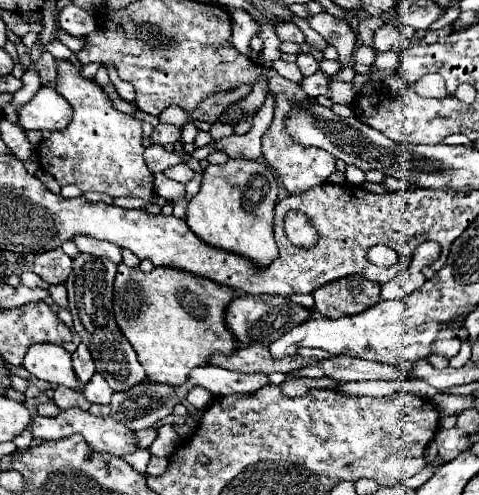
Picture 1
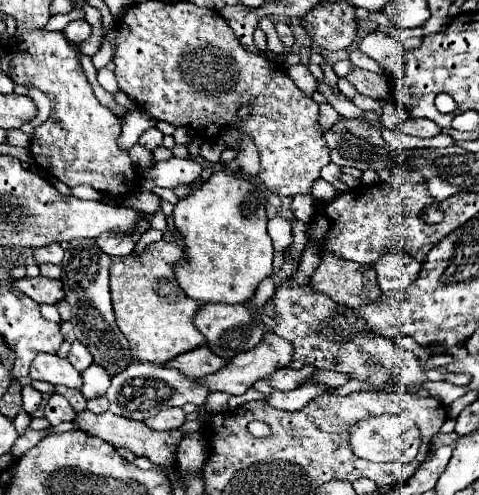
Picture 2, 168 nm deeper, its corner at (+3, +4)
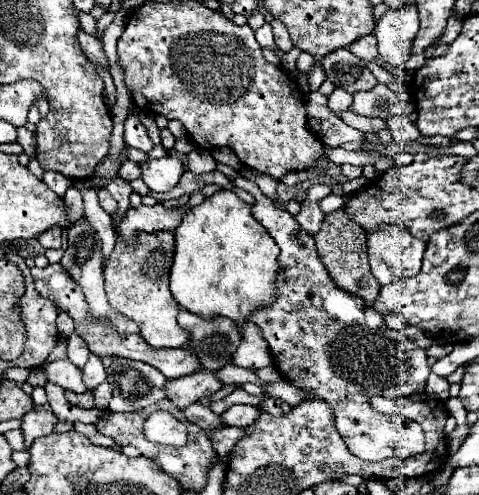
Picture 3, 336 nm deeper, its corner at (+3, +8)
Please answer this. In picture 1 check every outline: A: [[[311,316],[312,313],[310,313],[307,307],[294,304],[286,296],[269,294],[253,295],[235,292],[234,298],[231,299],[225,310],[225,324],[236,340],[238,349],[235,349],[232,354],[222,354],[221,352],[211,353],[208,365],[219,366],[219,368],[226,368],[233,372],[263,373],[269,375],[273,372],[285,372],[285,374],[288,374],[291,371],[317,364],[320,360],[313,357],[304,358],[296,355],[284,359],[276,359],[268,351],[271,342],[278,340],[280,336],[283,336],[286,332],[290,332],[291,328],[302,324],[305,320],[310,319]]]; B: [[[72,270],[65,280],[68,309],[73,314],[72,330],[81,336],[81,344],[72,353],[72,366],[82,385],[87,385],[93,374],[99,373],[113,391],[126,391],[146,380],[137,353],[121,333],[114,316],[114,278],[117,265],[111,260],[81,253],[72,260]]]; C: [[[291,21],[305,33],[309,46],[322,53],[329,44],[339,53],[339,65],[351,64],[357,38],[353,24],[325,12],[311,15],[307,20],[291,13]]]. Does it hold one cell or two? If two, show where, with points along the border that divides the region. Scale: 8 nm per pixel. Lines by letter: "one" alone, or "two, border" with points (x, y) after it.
A: two, border (238, 347), (253, 343), (260, 343), (267, 347)
B: two, border (82, 343), (86, 345), (92, 357), (96, 372)
C: two, border (307, 20), (317, 32), (328, 43)

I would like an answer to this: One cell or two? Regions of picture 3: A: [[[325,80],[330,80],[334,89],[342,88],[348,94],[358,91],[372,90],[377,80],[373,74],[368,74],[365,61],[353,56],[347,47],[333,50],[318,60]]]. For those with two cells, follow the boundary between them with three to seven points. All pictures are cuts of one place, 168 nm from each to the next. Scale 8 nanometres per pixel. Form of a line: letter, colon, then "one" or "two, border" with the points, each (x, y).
A: one

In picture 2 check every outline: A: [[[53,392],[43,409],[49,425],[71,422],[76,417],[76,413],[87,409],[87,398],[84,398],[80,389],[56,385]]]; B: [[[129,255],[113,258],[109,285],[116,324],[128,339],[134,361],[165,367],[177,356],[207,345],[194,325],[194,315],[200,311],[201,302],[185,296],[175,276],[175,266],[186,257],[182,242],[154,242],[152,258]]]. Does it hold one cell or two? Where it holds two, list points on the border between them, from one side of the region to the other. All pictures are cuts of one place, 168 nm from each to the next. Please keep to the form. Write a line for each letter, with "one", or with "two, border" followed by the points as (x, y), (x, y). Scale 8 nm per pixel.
A: two, border (54, 393), (59, 393), (76, 412)
B: one

